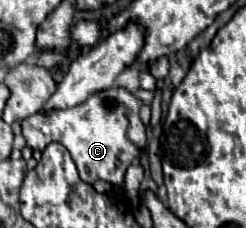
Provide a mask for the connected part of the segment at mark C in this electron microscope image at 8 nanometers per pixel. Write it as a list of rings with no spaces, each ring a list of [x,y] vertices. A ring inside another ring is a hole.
[[[112,87],[98,93],[92,93],[82,105],[72,109],[52,109],[40,111],[22,121],[22,135],[26,137],[26,145],[30,149],[44,149],[48,143],[62,143],[80,173],[80,179],[86,183],[108,181],[116,187],[124,183],[124,173],[128,163],[138,159],[140,149],[126,137],[128,131],[128,107],[120,101],[120,93],[128,93],[124,87]]]

